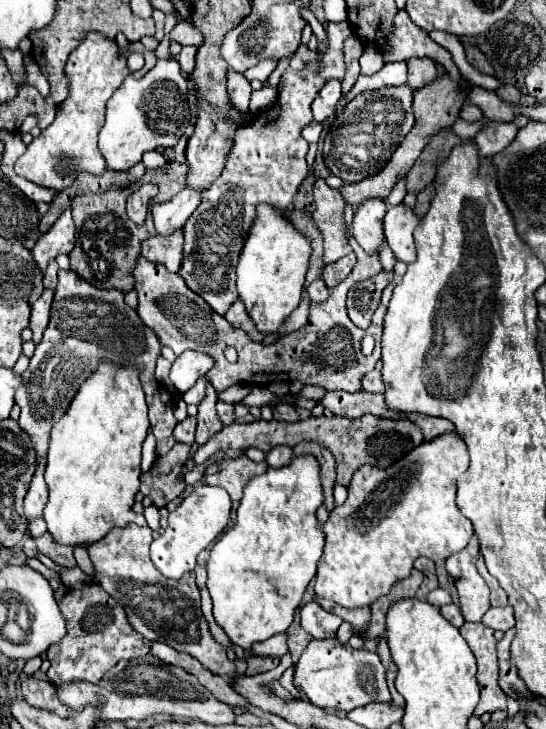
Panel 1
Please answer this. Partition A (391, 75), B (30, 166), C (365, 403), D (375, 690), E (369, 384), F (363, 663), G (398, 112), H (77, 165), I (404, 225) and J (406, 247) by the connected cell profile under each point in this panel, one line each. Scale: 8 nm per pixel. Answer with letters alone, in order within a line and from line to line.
A
B H
C
D F
E
G
I J

